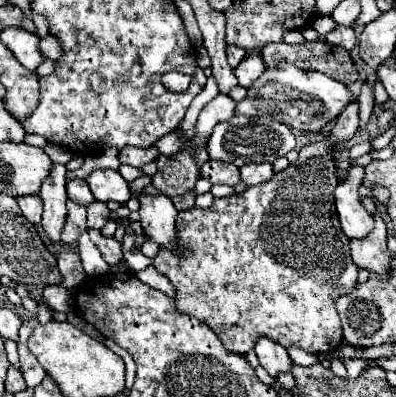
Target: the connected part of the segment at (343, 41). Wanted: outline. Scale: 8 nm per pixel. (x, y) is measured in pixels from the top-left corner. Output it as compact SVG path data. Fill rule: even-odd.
M336 27L332 29L328 35L326 35L326 41L330 45L336 45L336 47L342 47L346 51L352 51L354 45L356 45L356 33L352 27Z

